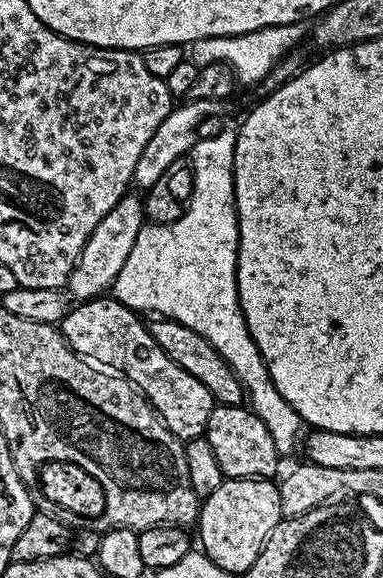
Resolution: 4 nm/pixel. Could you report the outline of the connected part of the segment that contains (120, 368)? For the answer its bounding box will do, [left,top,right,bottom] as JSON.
[60,297,216,439]

